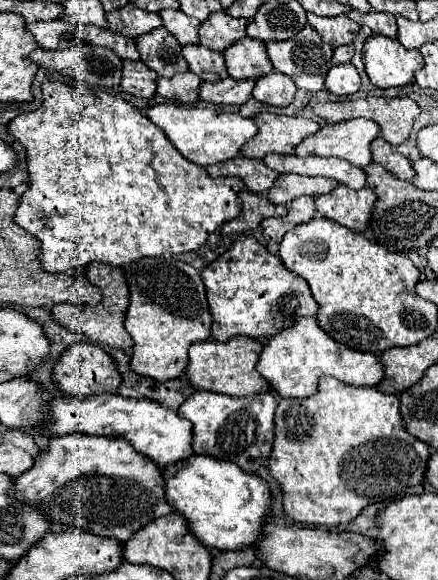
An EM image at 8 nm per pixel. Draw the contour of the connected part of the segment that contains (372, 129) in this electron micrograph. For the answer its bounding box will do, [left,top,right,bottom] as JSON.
[296,118,380,166]

